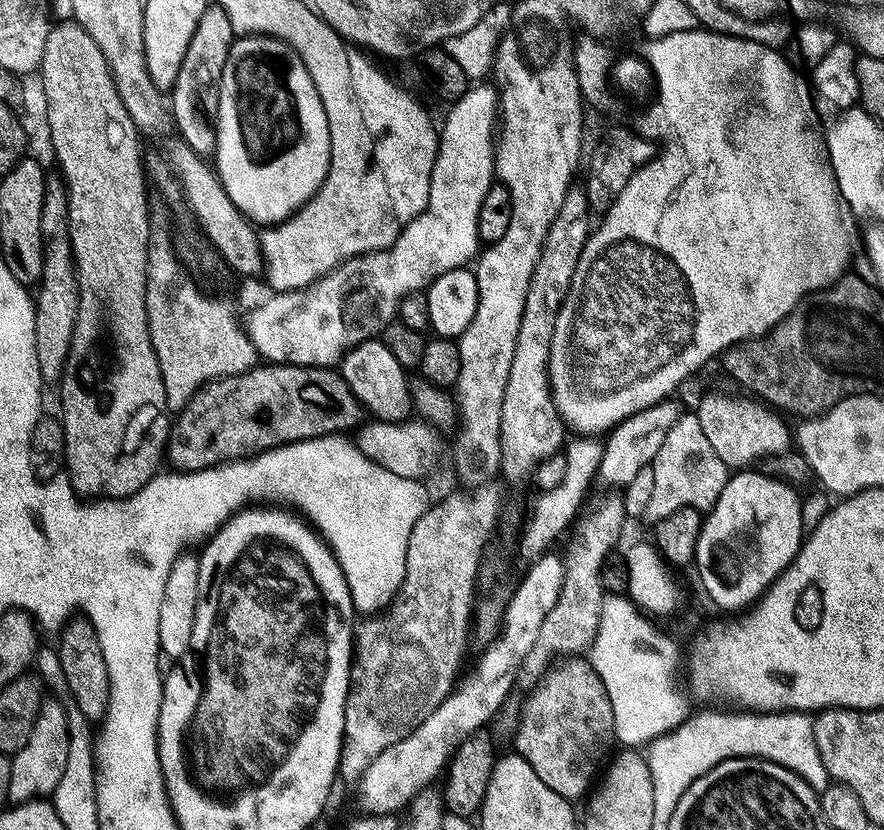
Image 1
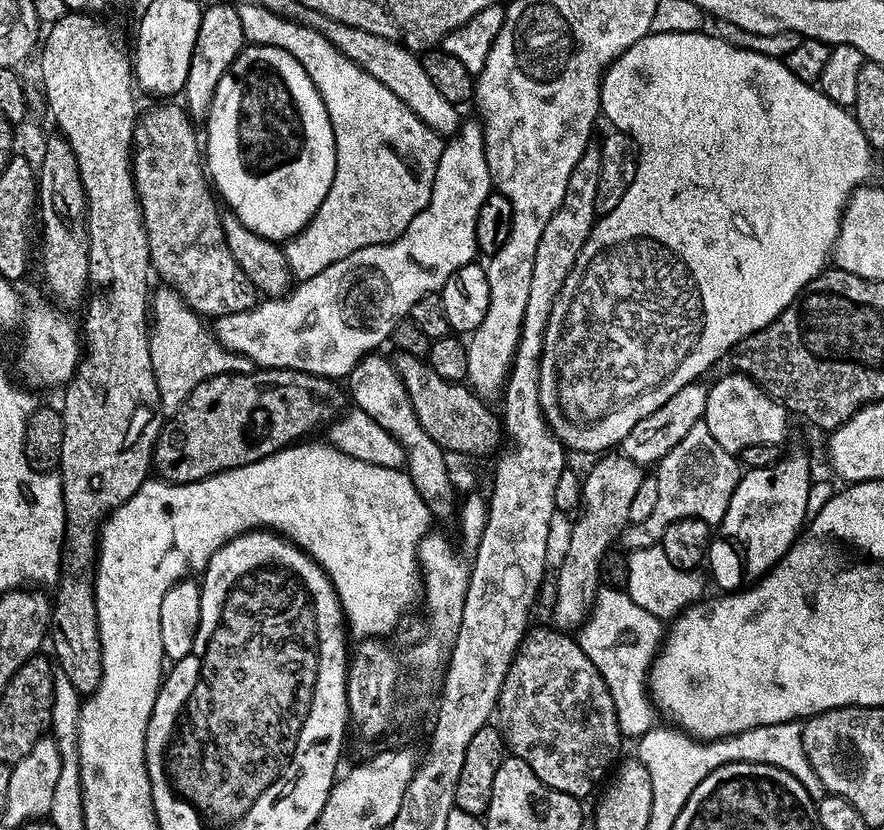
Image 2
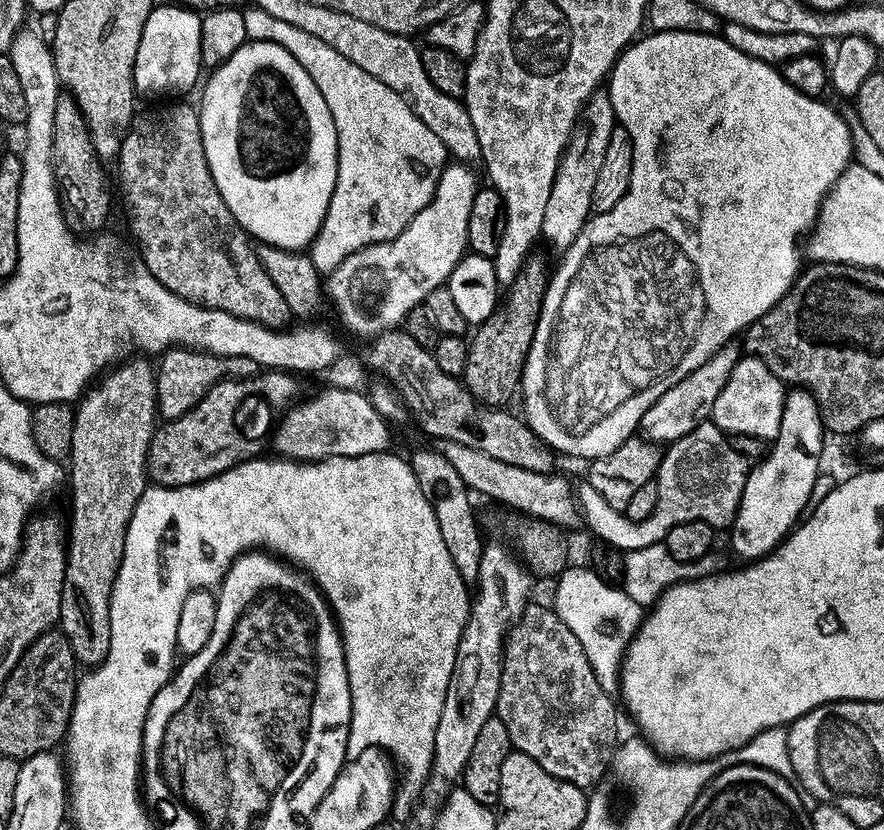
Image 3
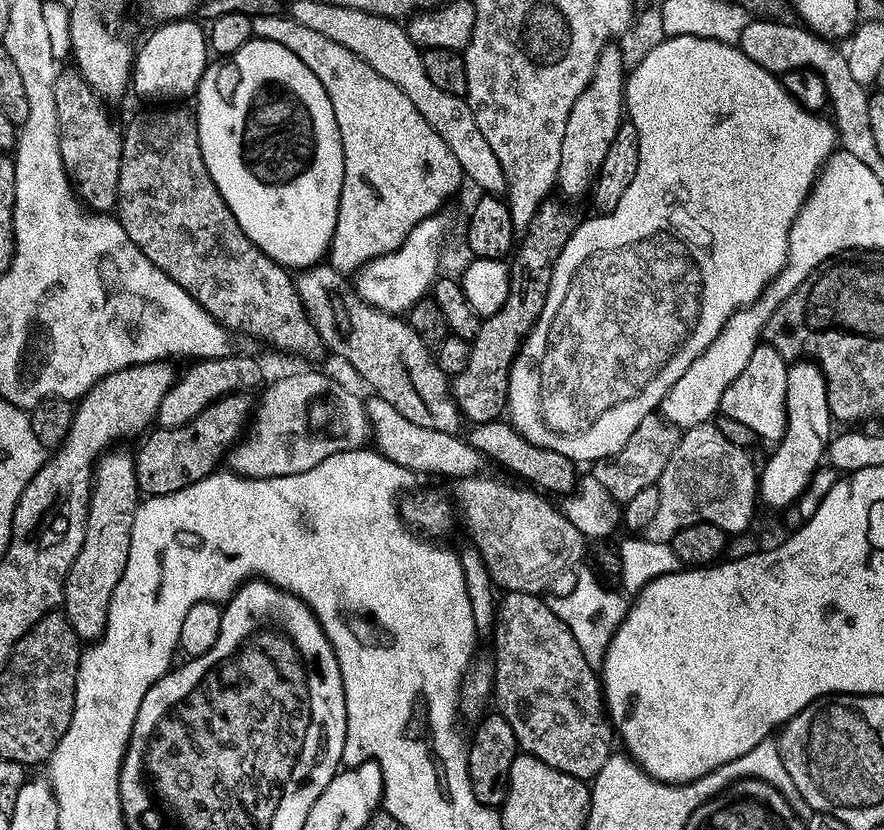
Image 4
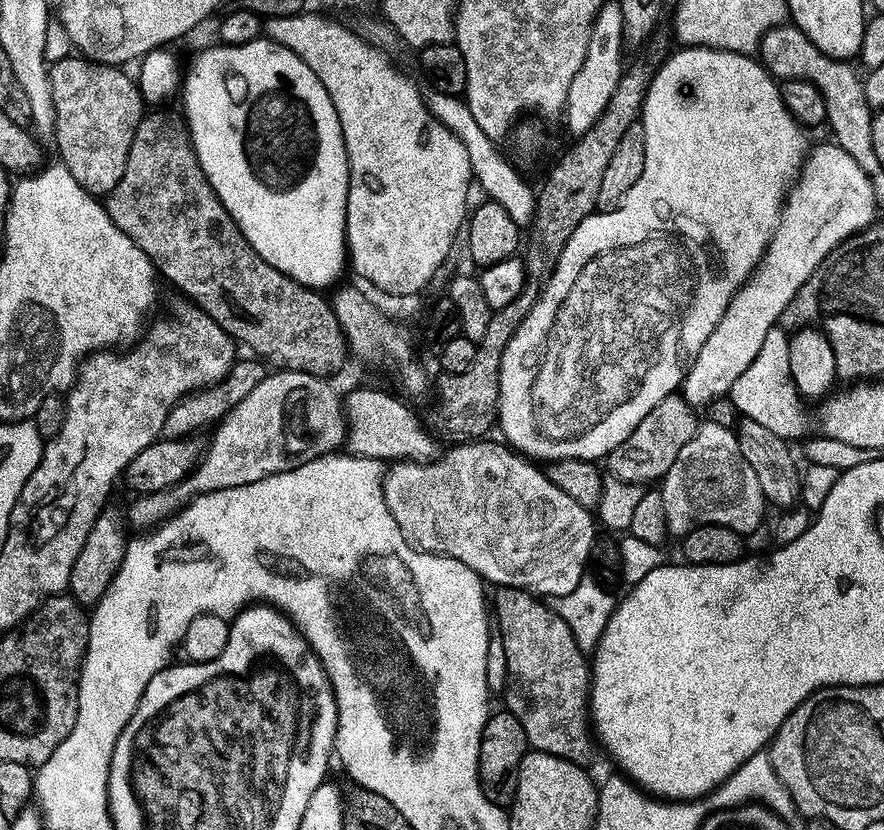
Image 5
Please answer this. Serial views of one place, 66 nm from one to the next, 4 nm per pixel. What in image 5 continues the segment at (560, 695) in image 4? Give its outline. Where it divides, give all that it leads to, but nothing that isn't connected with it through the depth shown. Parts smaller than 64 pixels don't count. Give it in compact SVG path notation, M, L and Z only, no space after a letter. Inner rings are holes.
M497 587L495 592L496 594L494 596L494 606L496 608L496 616L498 618L498 621L496 621L496 626L500 630L505 654L509 659L508 671L511 675L516 674L520 678L518 684L524 691L534 695L528 698L524 696L518 696L516 694L510 695L508 698L508 704L506 704L507 709L510 711L510 713L512 713L513 716L519 717L520 725L523 726L524 737L527 740L527 743L535 751L548 752L552 755L563 756L565 758L576 758L576 755L582 754L587 750L588 732L590 736L589 727L587 730L585 720L580 717L583 712L586 712L588 693L590 690L590 668L587 668L586 666L586 662L584 660L585 655L575 640L574 634L571 628L569 628L569 624L567 624L566 621L564 621L564 619L559 615L548 609L547 605L541 599L534 597L533 593L527 592L523 588L516 587Z

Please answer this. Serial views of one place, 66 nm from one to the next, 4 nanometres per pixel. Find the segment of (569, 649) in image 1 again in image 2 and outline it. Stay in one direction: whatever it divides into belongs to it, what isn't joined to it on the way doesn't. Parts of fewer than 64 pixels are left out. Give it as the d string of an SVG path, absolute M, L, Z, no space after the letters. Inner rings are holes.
M604 454L588 472L588 477L582 480L582 504L585 504L584 517L572 528L568 536L568 549L564 552L564 561L560 564L560 573L556 576L556 605L552 608L551 623L560 630L576 630L581 627L592 609L600 580L600 563L612 544L612 539L619 537L629 523L630 501L635 491L645 478L646 472L636 461L623 454Z

